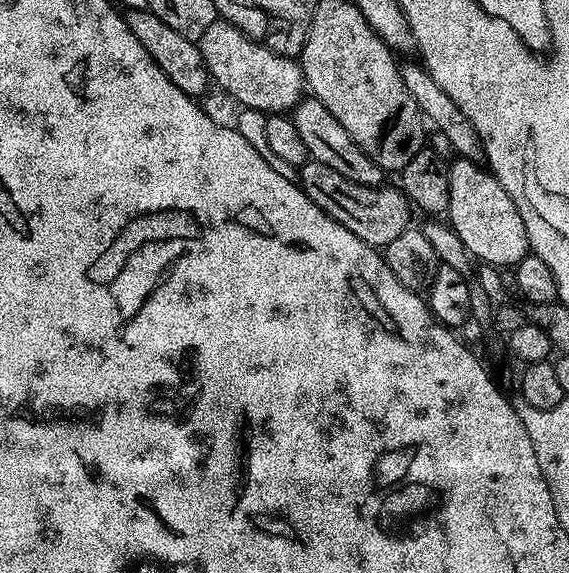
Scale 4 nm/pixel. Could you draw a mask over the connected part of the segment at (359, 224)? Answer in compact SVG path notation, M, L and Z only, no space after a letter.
M310 159L300 166L298 180L305 193L321 207L321 211L341 223L341 227L353 231L353 235L357 235L357 239L367 245L385 247L393 243L393 239L397 239L401 231L409 228L410 221L407 220L410 219L412 210L407 198L398 188L387 189L388 187L353 183L353 179L345 179L345 175L333 171L333 167L325 167L325 163Z

